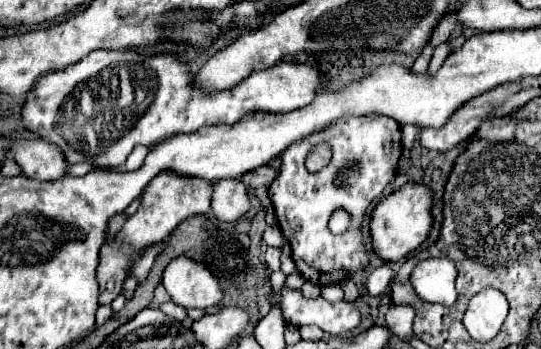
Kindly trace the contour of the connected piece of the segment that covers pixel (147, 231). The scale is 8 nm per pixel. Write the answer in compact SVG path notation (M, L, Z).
M169 171L159 173L143 191L141 205L137 213L133 213L121 231L101 247L99 267L97 267L97 283L99 283L99 305L109 305L123 289L125 279L129 277L129 269L133 261L151 245L165 241L173 229L187 217L207 215L211 211L211 183L205 179L181 177Z

